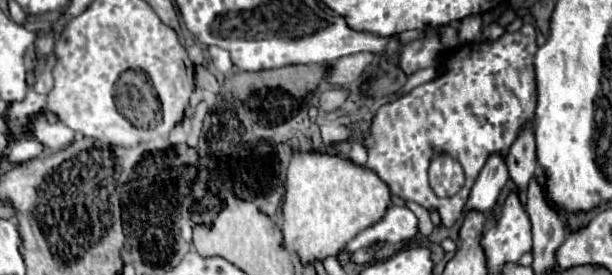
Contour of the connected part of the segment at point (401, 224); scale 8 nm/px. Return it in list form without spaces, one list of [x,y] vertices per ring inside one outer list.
[[[390,206],[386,216],[374,224],[372,228],[366,228],[360,232],[354,240],[350,240],[344,250],[346,252],[356,252],[358,248],[366,248],[370,242],[408,242],[418,236],[418,218],[414,216],[412,210],[406,206]]]

